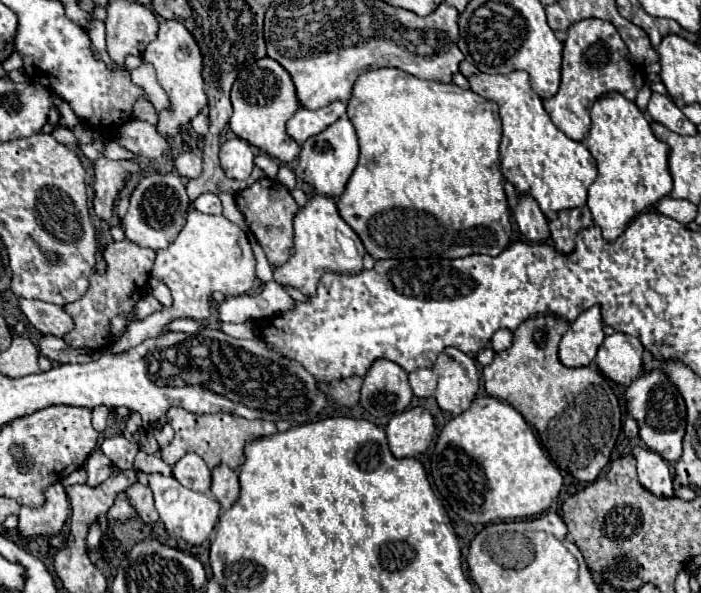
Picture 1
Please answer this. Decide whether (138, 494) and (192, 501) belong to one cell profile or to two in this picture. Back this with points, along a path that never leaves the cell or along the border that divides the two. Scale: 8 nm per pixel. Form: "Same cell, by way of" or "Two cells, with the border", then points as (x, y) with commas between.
Two cells, with the border (149, 485), (151, 487), (151, 490), (153, 491), (154, 505), (160, 516), (160, 524)

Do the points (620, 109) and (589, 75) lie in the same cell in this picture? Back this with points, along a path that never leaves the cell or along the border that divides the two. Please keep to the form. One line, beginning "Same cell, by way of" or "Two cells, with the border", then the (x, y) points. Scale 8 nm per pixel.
Two cells, with the border (585, 142), (591, 127), (591, 106), (601, 96), (618, 92), (627, 100), (634, 102)

